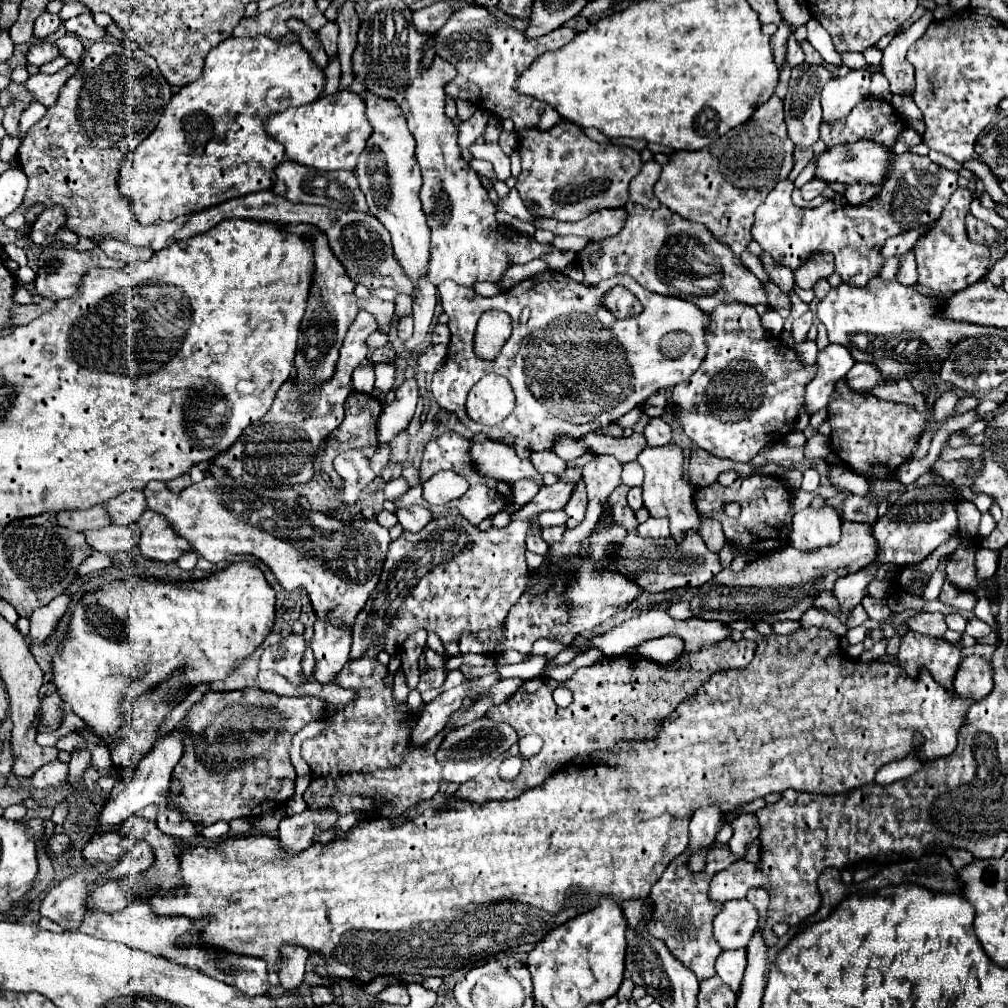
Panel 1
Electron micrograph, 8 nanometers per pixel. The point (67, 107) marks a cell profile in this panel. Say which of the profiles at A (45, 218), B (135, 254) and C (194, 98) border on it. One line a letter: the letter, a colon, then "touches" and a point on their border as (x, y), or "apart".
A: touches (62, 208)
B: touches (144, 246)
C: touches (121, 170)

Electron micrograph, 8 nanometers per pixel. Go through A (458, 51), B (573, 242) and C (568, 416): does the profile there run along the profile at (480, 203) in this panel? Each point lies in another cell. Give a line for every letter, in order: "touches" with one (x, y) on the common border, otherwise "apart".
A: touches (442, 58)
B: touches (563, 250)
C: touches (455, 283)

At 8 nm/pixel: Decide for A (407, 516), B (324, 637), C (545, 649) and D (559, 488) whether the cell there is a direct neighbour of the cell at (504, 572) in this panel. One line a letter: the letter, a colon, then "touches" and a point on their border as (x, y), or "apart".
A: touches (421, 528)
B: touches (351, 643)
C: apart
D: touches (521, 519)

